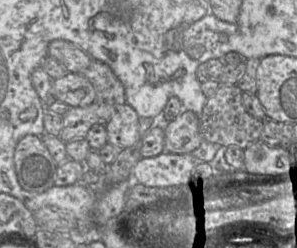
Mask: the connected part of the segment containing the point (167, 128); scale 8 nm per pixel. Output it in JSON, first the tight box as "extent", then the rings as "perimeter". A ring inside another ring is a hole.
{"extent":[163,110,203,154],"perimeter":[[[183,110],[170,122],[163,123],[164,152],[172,154],[192,154],[203,141],[200,119],[192,111]]]}

